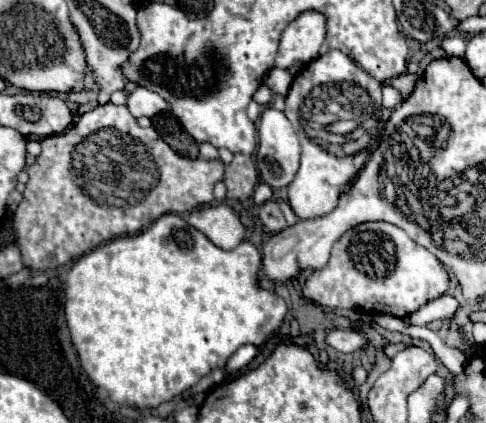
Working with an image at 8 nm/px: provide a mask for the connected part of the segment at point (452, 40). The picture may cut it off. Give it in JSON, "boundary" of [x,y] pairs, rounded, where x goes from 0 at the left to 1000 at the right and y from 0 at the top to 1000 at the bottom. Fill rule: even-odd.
{"boundary":[[[926,83],[909,97],[909,116],[922,135],[955,135],[959,125],[959,92],[947,83]]]}

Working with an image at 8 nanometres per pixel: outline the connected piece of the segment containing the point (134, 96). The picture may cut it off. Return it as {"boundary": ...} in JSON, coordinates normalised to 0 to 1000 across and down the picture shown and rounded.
{"boundary":[[[272,206],[259,248],[276,277],[292,277],[292,272],[317,277],[321,267],[350,258],[350,248],[346,248],[346,239],[337,239],[337,229],[329,229],[325,220],[313,220],[309,210],[296,210],[296,206]]]}

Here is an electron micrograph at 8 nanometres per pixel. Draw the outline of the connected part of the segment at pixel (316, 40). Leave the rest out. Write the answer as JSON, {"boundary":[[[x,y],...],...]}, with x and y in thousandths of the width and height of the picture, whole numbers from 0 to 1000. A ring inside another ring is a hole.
{"boundary":[[[634,26],[593,54],[568,125],[568,158],[593,163],[605,149],[630,154],[650,139],[671,87],[671,50],[667,31]]]}

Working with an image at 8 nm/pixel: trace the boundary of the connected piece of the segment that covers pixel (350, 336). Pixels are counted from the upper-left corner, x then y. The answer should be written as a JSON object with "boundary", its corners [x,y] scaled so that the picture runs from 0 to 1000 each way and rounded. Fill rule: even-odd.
{"boundary":[[[712,778],[712,783],[679,783],[667,801],[671,816],[687,820],[691,830],[704,830],[704,835],[720,835],[720,830],[733,830],[733,825],[749,825],[753,820],[753,806],[741,787],[724,783],[724,778]]]}

